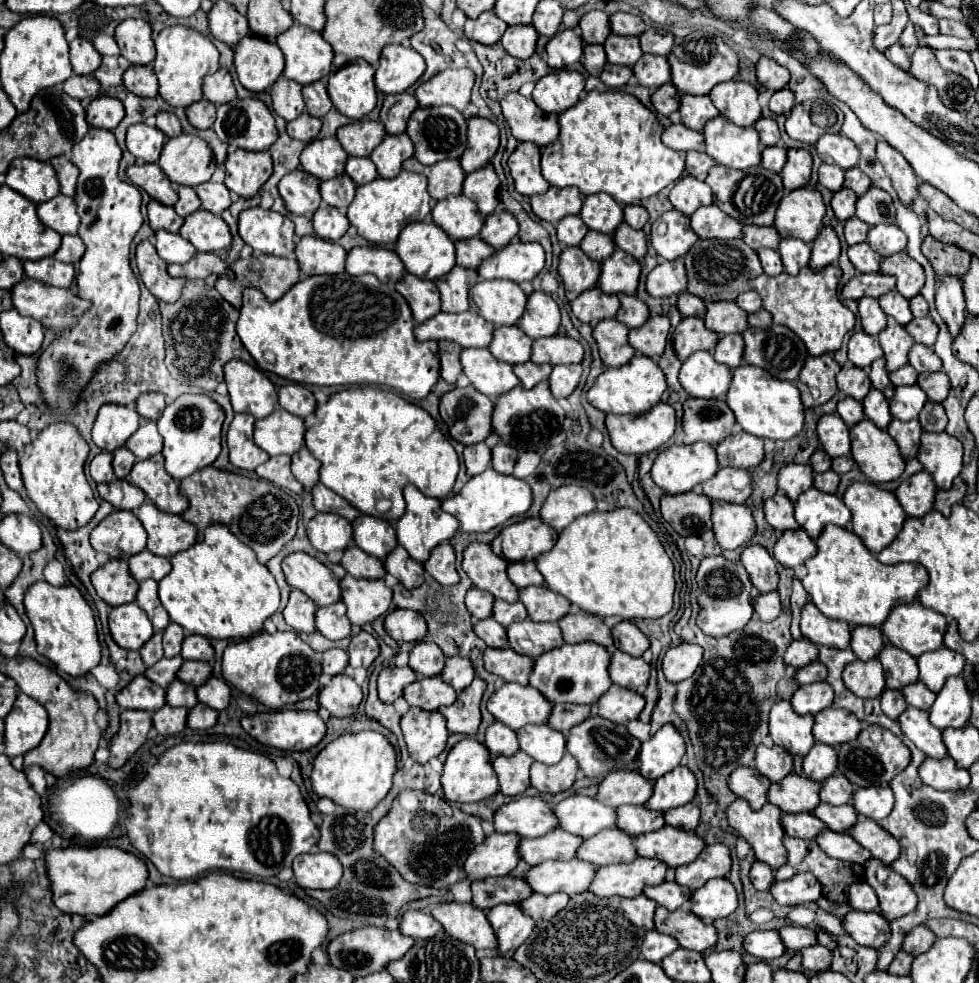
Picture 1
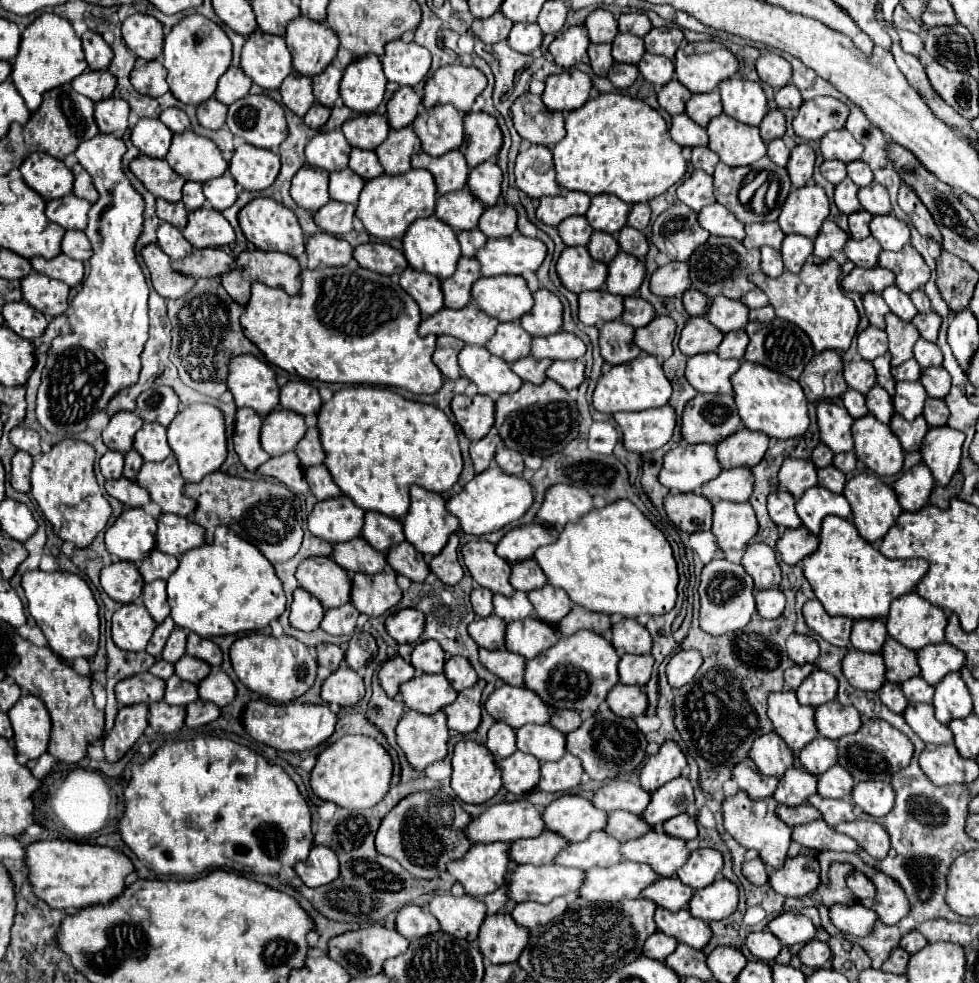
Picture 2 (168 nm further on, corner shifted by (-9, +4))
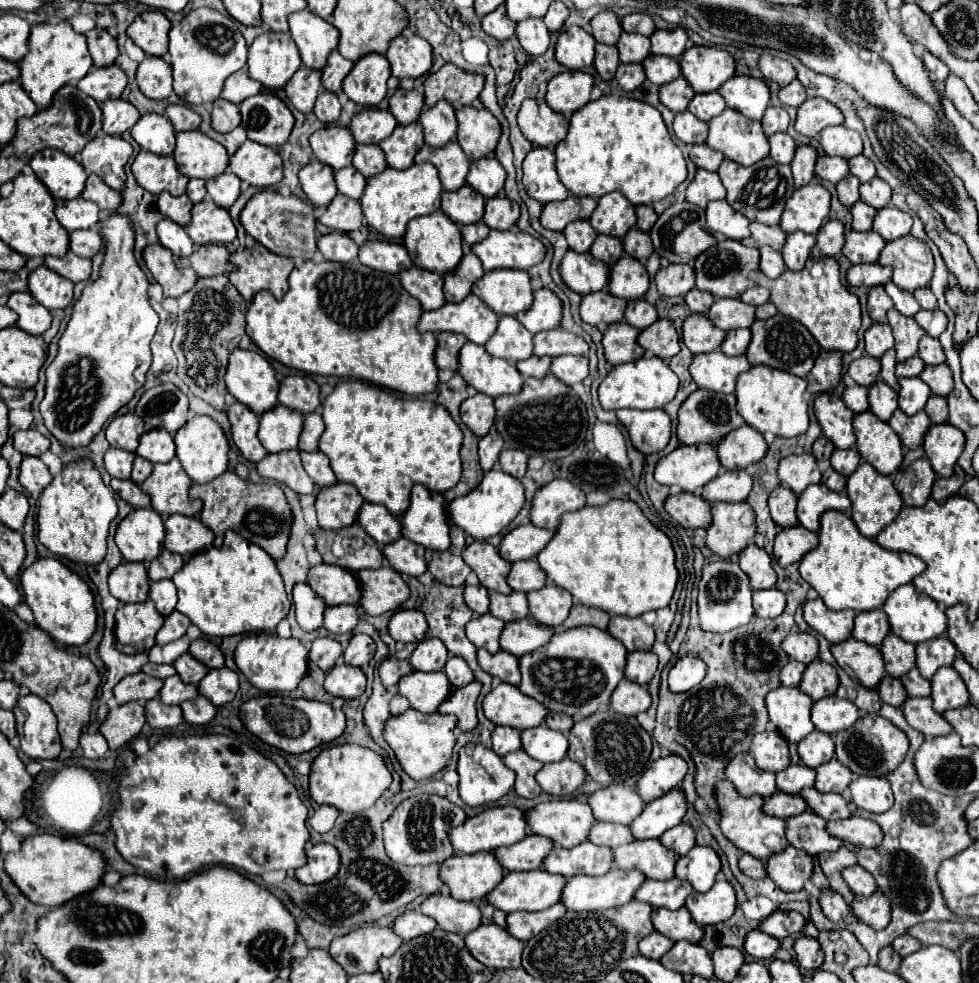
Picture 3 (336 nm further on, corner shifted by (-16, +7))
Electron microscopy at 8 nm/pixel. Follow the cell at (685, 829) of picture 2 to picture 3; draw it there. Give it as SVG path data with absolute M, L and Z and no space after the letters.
M680 823L680 825L672 827L672 829L668 829L660 837L660 843L674 849L678 855L686 855L696 845L696 835L694 835L694 829L690 825Z

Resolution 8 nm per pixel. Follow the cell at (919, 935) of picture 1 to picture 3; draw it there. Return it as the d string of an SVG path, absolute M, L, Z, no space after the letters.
M900 935L894 943L892 943L892 947L896 947L896 951L898 951L898 955L902 955L902 957L906 957L906 955L910 955L910 953L916 953L922 945L920 945L920 941L916 939L916 937L912 937L912 935Z

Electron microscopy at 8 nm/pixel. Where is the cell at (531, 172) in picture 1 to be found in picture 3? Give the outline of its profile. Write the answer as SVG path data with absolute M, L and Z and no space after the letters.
M532 147L522 163L524 189L532 199L540 201L542 205L568 197L568 189L560 183L554 163L556 155L548 147Z

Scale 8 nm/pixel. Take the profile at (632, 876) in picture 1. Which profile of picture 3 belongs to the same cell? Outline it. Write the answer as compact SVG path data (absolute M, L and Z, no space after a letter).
M610 869L608 873L596 877L596 875L574 875L568 879L566 889L562 891L562 903L570 911L600 911L608 907L622 907L628 901L634 899L640 885L646 881L644 875L640 875L638 869L624 871L624 869Z

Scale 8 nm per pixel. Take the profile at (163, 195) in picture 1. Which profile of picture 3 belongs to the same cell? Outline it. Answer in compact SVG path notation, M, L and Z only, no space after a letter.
M148 151L138 153L138 157L132 163L132 173L136 181L154 195L162 191L182 195L186 193L186 185L190 181L186 175L178 171L176 161L172 157L158 157Z

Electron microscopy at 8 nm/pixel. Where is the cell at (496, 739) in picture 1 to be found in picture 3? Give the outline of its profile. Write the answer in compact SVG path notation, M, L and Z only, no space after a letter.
M498 725L492 733L492 749L496 751L496 755L504 757L512 751L518 751L522 749L522 743L520 743L520 733L512 727L502 727Z

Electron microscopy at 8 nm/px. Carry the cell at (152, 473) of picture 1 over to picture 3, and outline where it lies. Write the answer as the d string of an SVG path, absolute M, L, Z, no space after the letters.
M174 457L170 463L154 465L152 475L140 485L140 489L150 495L152 509L156 509L162 517L174 513L198 515L202 511L202 501L190 501L190 485L190 477L182 469L180 461Z

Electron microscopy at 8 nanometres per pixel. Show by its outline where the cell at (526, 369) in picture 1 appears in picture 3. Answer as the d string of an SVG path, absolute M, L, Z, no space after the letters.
M528 357L524 361L518 361L518 371L522 373L522 377L536 377L536 379L542 379L544 375L550 373L550 363L552 359L550 357Z

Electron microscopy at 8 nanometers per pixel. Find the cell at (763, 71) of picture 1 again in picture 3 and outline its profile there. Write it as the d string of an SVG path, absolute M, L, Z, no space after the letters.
M762 55L758 61L758 69L762 71L766 81L776 81L780 87L784 87L796 79L796 69L792 67L792 63L786 59L780 59L780 57Z

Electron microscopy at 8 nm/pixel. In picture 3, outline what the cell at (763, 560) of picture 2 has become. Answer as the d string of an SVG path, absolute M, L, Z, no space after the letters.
M750 543L744 553L740 553L740 567L750 577L750 585L754 591L758 589L772 589L776 585L776 571L772 569L772 557Z

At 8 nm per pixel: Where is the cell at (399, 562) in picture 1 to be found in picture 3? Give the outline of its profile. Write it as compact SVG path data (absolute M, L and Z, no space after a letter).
M398 539L396 543L390 543L384 547L384 557L386 561L400 573L420 577L422 573L428 571L426 565L426 549L408 541L408 539Z

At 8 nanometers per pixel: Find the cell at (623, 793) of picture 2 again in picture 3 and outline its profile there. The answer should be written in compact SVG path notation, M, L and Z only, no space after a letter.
M608 785L590 795L588 805L598 821L612 821L630 825L644 809L640 795L624 785Z

